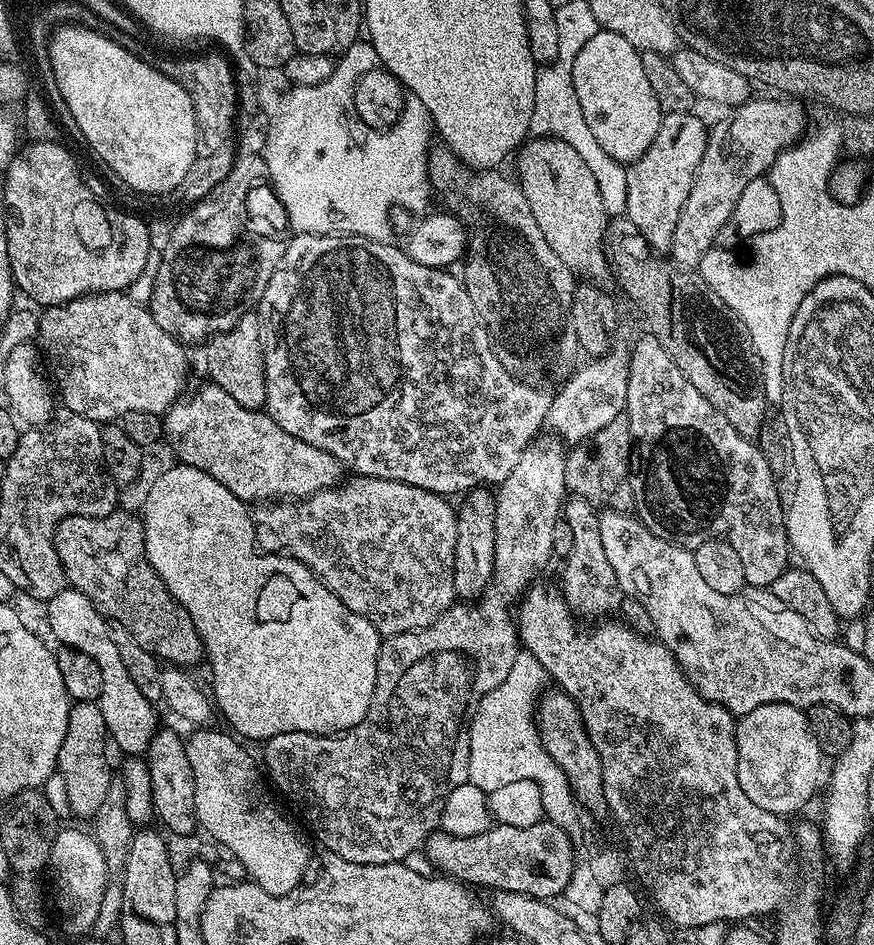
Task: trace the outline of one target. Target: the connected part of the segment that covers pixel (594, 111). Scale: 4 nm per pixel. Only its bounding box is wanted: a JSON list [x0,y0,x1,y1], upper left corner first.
[572,30,662,166]

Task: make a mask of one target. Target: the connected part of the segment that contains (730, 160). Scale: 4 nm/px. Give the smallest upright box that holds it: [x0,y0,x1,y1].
[670,98,801,266]

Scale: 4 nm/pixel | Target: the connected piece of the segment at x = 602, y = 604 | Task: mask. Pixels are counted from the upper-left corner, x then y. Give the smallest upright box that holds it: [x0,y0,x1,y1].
[562,498,622,618]

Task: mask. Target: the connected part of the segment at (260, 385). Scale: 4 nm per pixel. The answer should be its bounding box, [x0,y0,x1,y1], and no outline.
[207,311,266,410]

